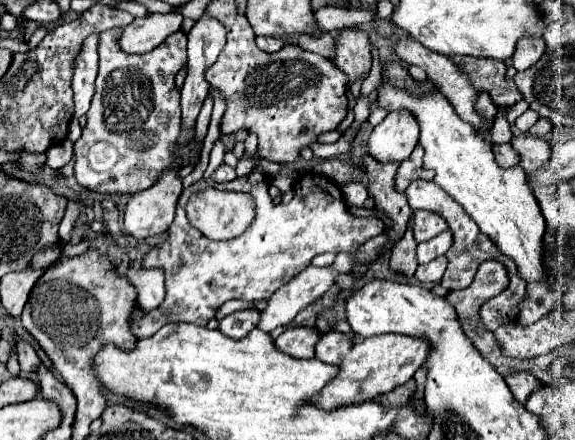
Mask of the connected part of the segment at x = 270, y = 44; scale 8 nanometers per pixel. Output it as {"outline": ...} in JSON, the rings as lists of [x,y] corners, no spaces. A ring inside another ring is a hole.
{"outline":[[[257,37],[257,47],[261,51],[267,51],[267,53],[273,53],[273,51],[279,51],[285,43],[279,41],[279,39],[271,39],[271,37]]]}

